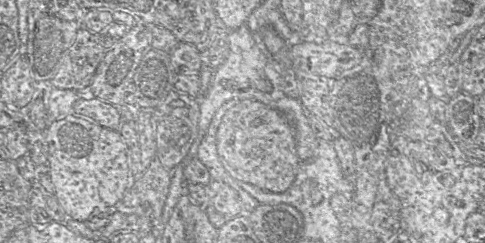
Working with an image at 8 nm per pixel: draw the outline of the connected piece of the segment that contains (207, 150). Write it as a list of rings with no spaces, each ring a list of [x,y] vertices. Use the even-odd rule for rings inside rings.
[[[231,99],[217,110],[210,122],[206,135],[198,147],[196,155],[196,159],[200,160],[207,167],[212,180],[223,182],[232,187],[234,190],[237,189],[238,186],[243,188],[244,183],[240,180],[234,179],[225,169],[218,156],[216,135],[225,113],[235,106],[240,100],[241,99]]]

